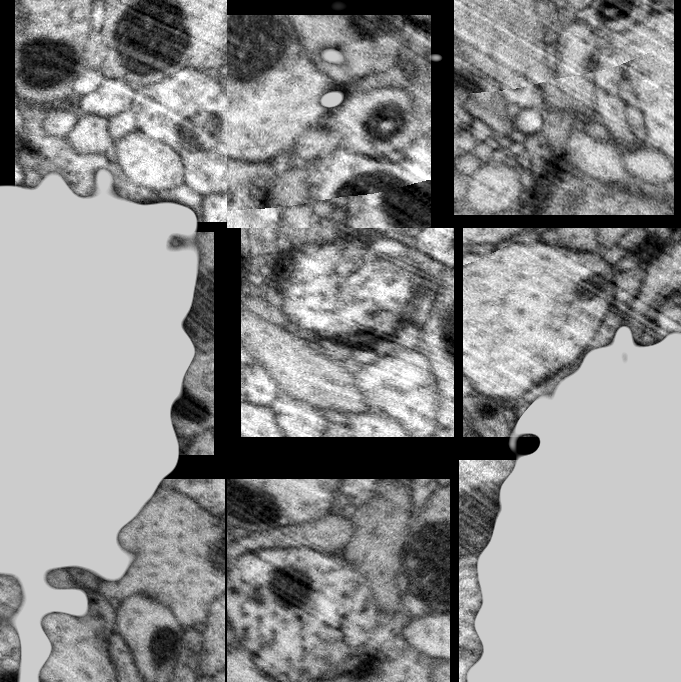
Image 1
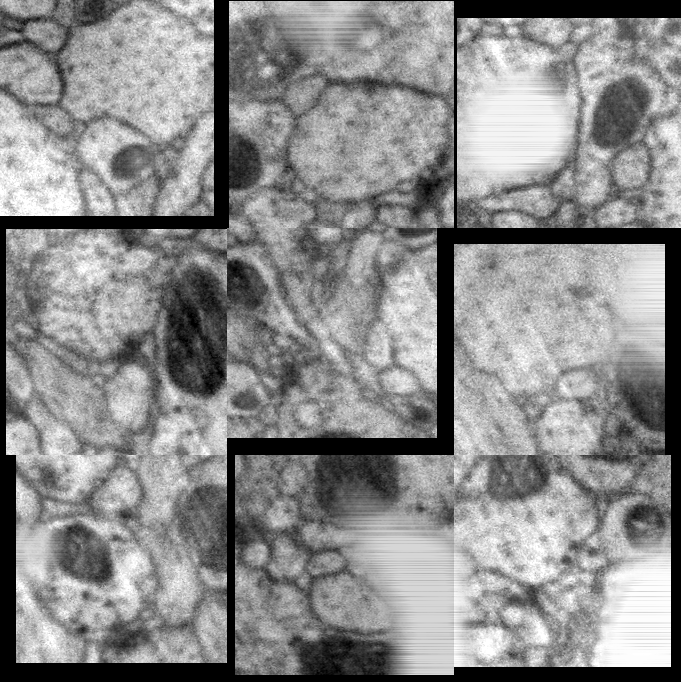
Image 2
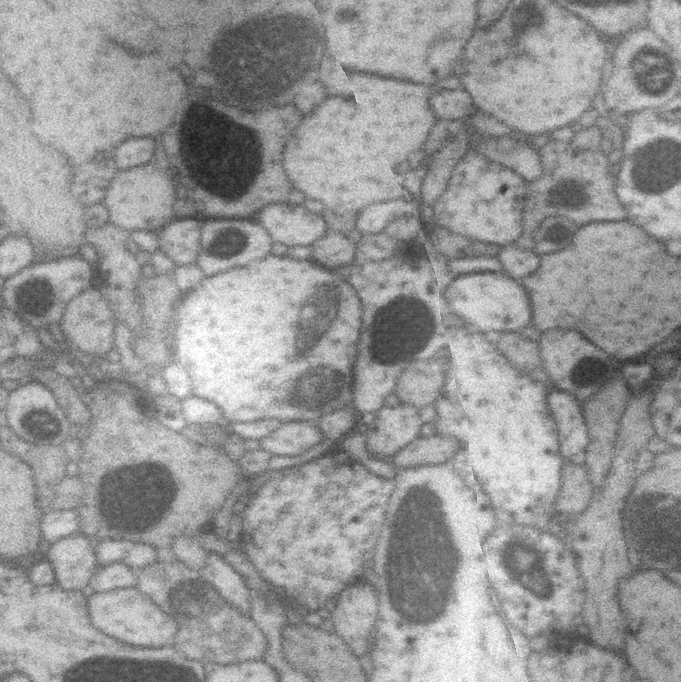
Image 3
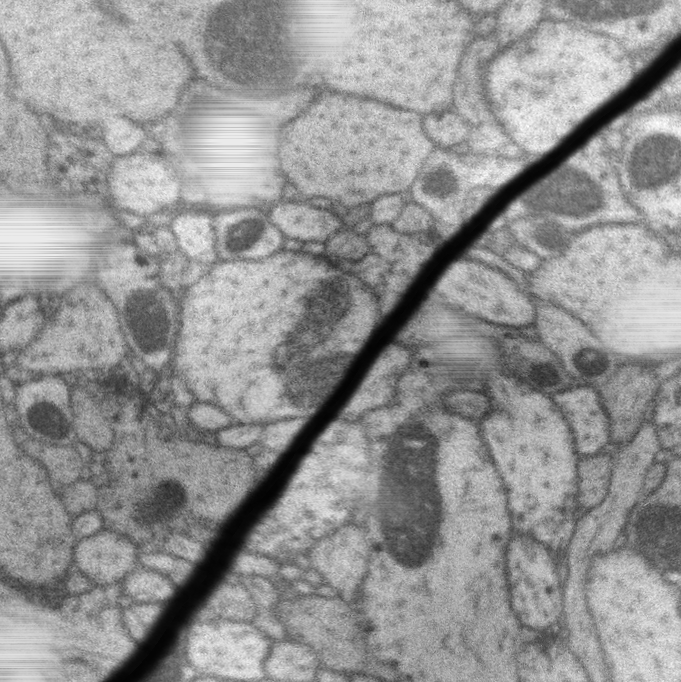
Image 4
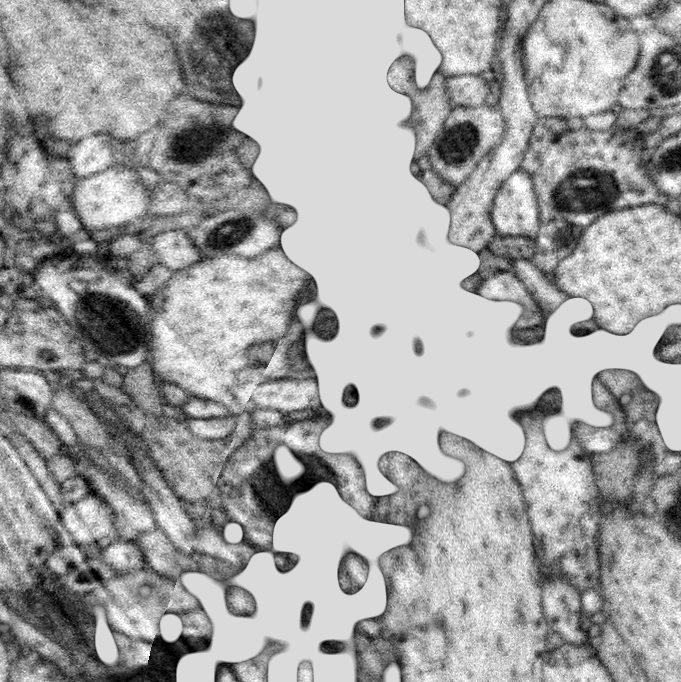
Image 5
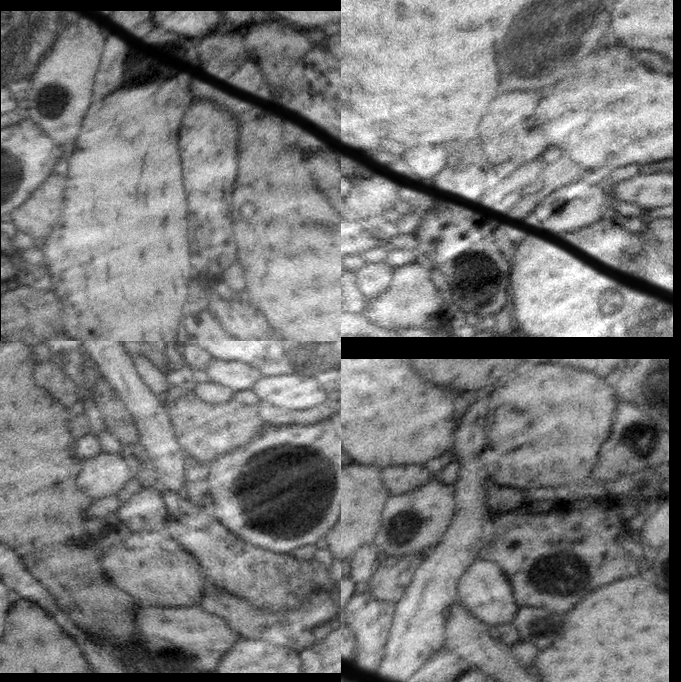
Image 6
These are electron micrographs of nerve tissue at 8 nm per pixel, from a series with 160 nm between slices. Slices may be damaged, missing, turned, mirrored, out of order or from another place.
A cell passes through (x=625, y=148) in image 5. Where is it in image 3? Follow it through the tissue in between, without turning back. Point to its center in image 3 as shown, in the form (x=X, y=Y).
(x=576, y=185)

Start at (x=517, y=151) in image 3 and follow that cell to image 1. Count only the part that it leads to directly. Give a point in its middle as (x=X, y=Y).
(x=297, y=224)

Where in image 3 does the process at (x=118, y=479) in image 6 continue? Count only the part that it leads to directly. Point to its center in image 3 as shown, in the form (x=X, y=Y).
(x=73, y=559)

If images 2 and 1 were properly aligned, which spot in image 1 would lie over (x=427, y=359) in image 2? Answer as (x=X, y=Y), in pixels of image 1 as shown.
(x=485, y=361)

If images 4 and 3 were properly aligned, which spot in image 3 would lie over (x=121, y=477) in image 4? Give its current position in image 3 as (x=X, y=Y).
(x=114, y=467)

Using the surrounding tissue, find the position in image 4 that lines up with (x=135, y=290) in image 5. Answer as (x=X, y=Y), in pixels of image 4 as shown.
(x=173, y=280)

